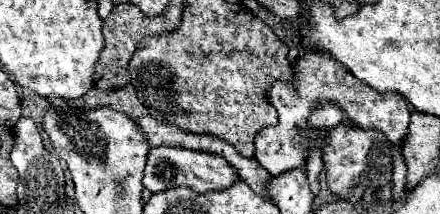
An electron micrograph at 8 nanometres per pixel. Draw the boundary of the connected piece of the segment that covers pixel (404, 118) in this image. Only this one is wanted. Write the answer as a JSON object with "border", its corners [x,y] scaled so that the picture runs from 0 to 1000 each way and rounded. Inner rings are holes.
{"border":[[[725,243],[684,252],[675,299],[666,308],[666,327],[670,327],[670,346],[666,346],[661,383],[625,383],[611,411],[616,486],[634,523],[634,589],[620,589],[620,598],[611,589],[580,636],[580,738],[611,813],[630,822],[661,785],[680,785],[693,757],[698,701],[730,692],[739,678],[741,603],[707,598],[698,579],[711,505],[725,477],[734,477],[734,486],[748,467],[766,477],[802,589],[816,589],[825,607],[866,607],[884,664],[907,673],[925,636],[934,523],[930,523],[925,477],[911,467],[911,439],[848,421],[816,364],[798,355],[798,336],[784,308],[775,308],[775,290],[757,280],[748,252],[734,252],[734,243],[730,252]],[[689,607],[716,621],[723,645],[693,654],[689,636],[680,636]]]}

